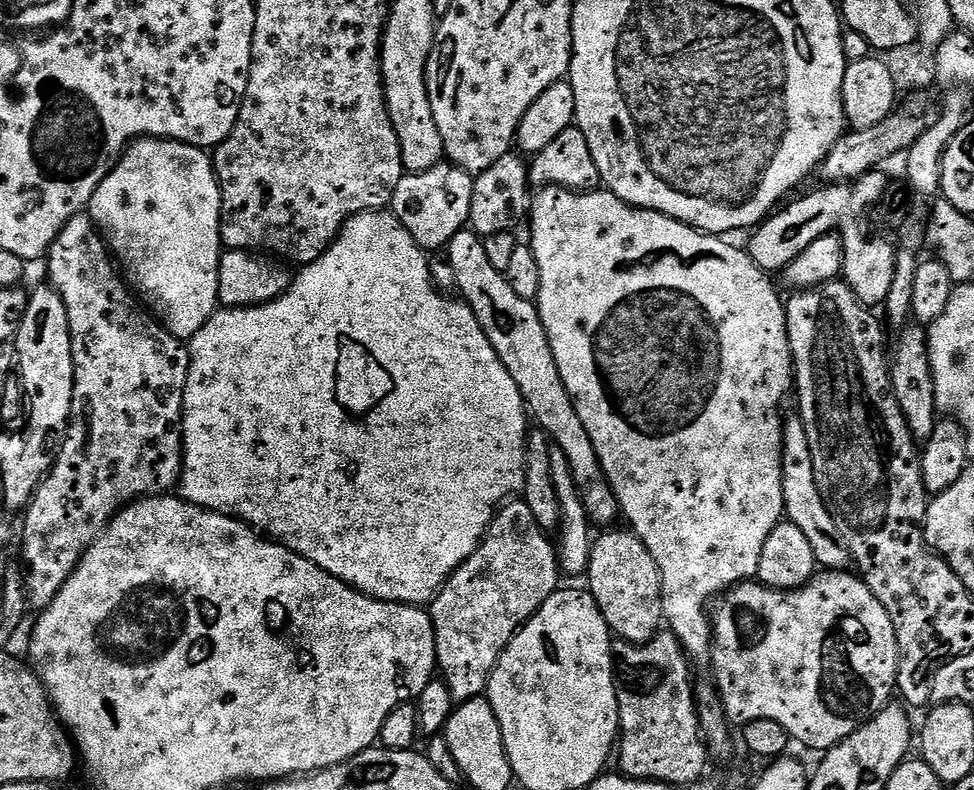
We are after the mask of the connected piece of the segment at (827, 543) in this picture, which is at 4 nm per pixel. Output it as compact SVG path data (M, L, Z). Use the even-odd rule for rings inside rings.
M794 414L784 425L784 449L782 450L782 494L784 511L789 523L798 526L802 534L809 539L810 548L814 551L817 563L828 570L845 569L851 561L845 540L840 534L839 524L833 519L828 507L824 504L821 492L814 478L813 455L806 425L799 415Z

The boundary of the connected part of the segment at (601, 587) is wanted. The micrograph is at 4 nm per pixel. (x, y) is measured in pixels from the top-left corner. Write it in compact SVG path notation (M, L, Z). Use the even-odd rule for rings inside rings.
M604 530L604 532L595 537L592 541L592 553L588 559L588 571L586 573L586 587L589 592L591 592L594 602L598 602L598 610L602 610L602 618L606 618L608 627L612 629L613 633L617 637L620 636L624 640L628 640L629 645L633 644L647 644L653 636L657 635L661 631L662 621L664 618L664 611L662 610L662 582L660 581L660 571L658 566L654 562L654 558L650 554L650 550L646 550L646 546L641 540L636 536L635 532L631 530L625 530L625 532L612 532L616 530Z

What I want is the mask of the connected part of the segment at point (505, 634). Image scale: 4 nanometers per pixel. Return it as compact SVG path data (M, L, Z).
M512 498L500 505L493 516L490 526L486 530L486 534L480 540L480 545L474 550L474 554L470 554L470 558L466 558L466 562L462 562L462 566L458 566L452 571L451 576L448 577L447 582L440 587L440 591L436 594L436 599L430 605L430 615L432 618L432 625L434 626L434 634L436 635L436 662L439 671L442 675L442 681L448 687L453 701L459 702L462 700L469 700L475 696L485 695L488 687L488 679L494 670L494 666L498 662L498 658L504 652L505 646L512 641L513 636L519 628L526 623L529 618L542 606L542 602L546 602L546 598L550 598L550 594L554 594L562 584L562 569L558 559L557 549L547 540L545 529L538 526L538 522L534 518L534 514L530 514L530 506L524 503L523 499Z

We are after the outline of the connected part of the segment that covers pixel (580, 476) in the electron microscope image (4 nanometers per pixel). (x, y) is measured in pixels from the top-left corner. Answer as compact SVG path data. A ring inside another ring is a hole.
M456 232L447 246L446 255L456 275L456 284L460 287L459 295L464 303L471 306L486 338L490 338L490 346L494 346L506 370L510 370L514 382L518 382L518 390L524 395L531 419L535 423L537 420L545 437L550 438L551 443L562 450L562 454L566 454L568 468L572 471L576 491L580 493L580 501L584 503L589 521L593 525L615 525L612 523L616 516L618 520L621 515L620 503L608 485L608 479L600 468L600 460L590 442L590 434L586 434L586 426L582 426L582 418L578 418L570 394L558 374L548 335L542 326L540 309L533 301L518 298L518 294L514 294L514 286L510 286L507 275L494 270L490 258L486 258L484 241L475 232Z

